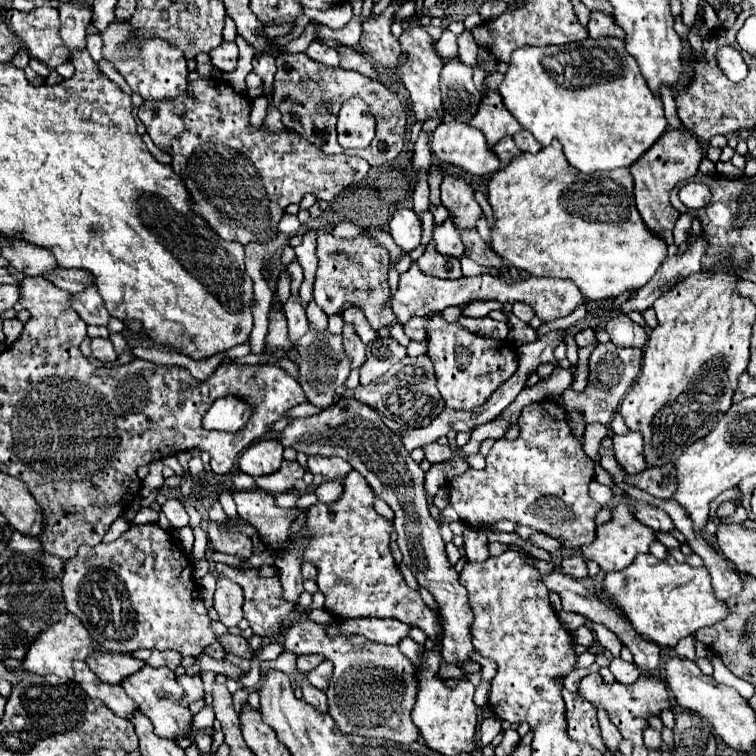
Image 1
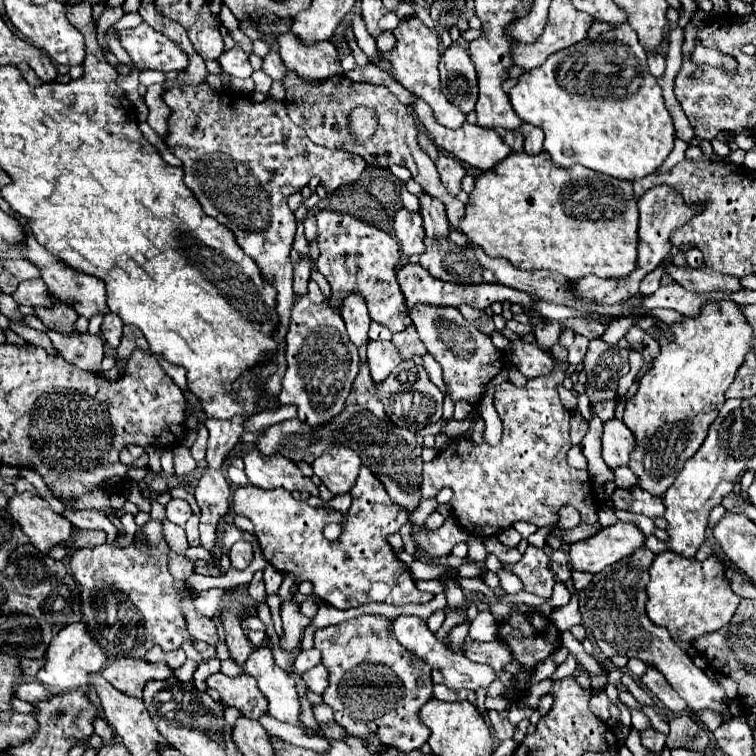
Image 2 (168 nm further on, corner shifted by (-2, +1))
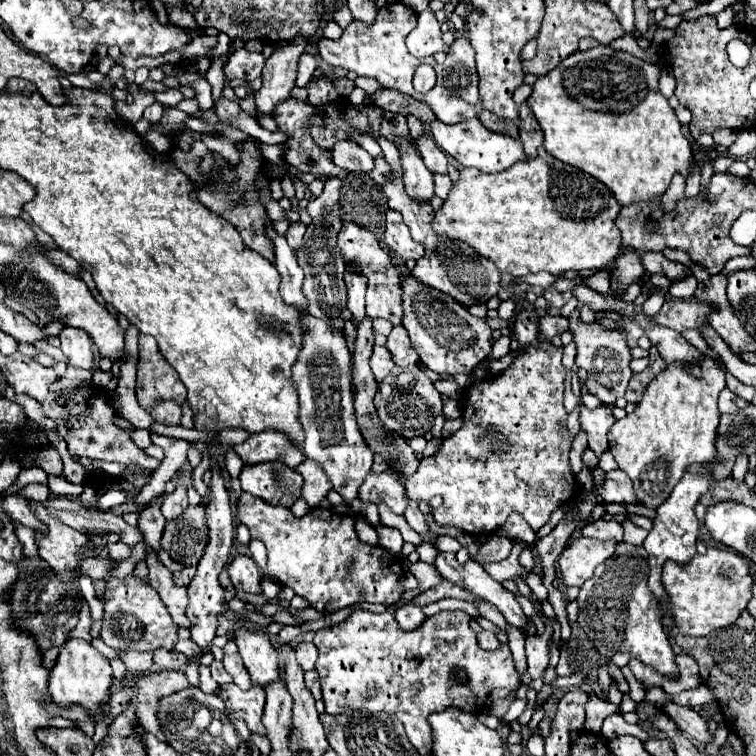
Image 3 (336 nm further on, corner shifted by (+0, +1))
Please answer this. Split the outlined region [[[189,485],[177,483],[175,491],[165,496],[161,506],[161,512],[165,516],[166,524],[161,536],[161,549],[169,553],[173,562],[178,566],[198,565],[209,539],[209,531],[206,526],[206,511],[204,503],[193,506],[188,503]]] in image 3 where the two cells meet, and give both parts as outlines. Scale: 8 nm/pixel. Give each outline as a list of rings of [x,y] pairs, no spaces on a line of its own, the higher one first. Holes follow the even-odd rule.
[[[177,483],[175,491],[165,496],[164,503],[161,506],[161,512],[165,516],[166,521],[171,521],[180,518],[184,514],[185,509],[189,506],[188,503],[188,490],[189,485],[180,485]]]
[[[204,503],[197,506],[189,504],[180,518],[166,521],[163,535],[161,536],[161,549],[169,553],[173,562],[178,566],[198,565],[209,539],[209,531],[206,526],[206,511]]]

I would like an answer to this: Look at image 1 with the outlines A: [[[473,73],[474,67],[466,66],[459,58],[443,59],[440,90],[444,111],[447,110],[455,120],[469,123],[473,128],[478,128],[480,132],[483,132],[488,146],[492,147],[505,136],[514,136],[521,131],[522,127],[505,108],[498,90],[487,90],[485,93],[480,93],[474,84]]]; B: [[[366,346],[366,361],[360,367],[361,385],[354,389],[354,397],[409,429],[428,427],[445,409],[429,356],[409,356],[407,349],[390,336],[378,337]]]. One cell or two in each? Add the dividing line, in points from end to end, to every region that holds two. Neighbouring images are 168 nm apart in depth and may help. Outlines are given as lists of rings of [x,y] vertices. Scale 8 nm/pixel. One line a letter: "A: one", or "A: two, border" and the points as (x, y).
A: two, border (482, 93), (476, 111), (467, 122)
B: two, border (408, 355), (395, 363), (383, 375), (361, 385)

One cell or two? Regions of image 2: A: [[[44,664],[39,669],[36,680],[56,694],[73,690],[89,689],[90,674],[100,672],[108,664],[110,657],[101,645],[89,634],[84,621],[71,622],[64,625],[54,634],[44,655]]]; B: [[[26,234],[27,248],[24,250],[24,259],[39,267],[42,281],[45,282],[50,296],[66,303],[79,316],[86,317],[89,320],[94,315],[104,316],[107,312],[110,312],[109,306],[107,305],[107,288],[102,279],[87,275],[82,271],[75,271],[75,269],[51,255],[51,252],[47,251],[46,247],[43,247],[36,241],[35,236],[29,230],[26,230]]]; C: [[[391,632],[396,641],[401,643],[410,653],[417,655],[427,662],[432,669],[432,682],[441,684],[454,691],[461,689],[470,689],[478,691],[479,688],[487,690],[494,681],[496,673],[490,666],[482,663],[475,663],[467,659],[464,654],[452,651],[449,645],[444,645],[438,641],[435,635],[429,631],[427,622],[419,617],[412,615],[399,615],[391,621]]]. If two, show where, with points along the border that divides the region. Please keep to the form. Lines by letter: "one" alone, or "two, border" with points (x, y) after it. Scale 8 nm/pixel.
A: one
B: one
C: one

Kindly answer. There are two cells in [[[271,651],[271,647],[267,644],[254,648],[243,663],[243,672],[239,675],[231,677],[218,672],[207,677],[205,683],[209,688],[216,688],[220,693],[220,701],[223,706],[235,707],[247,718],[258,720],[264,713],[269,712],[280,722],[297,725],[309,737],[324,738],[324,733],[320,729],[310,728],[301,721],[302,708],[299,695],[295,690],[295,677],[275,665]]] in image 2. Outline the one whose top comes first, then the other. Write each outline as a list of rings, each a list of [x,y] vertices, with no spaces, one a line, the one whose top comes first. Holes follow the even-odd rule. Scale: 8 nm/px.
[[[267,644],[254,648],[251,654],[248,655],[248,659],[246,659],[242,665],[243,672],[248,673],[248,675],[251,675],[252,678],[256,680],[261,693],[263,693],[265,699],[267,699],[267,712],[280,722],[297,725],[297,727],[300,727],[303,733],[309,737],[324,738],[324,733],[321,732],[320,729],[310,728],[310,726],[306,726],[306,724],[303,724],[301,721],[302,708],[299,695],[297,695],[297,690],[295,690],[295,677],[293,677],[293,675],[290,676],[290,674],[286,673],[281,667],[275,665],[276,663],[271,651],[271,647]]]
[[[218,672],[207,677],[205,683],[220,693],[223,706],[235,707],[247,718],[258,720],[267,712],[268,701],[248,673],[241,672],[231,677]]]

